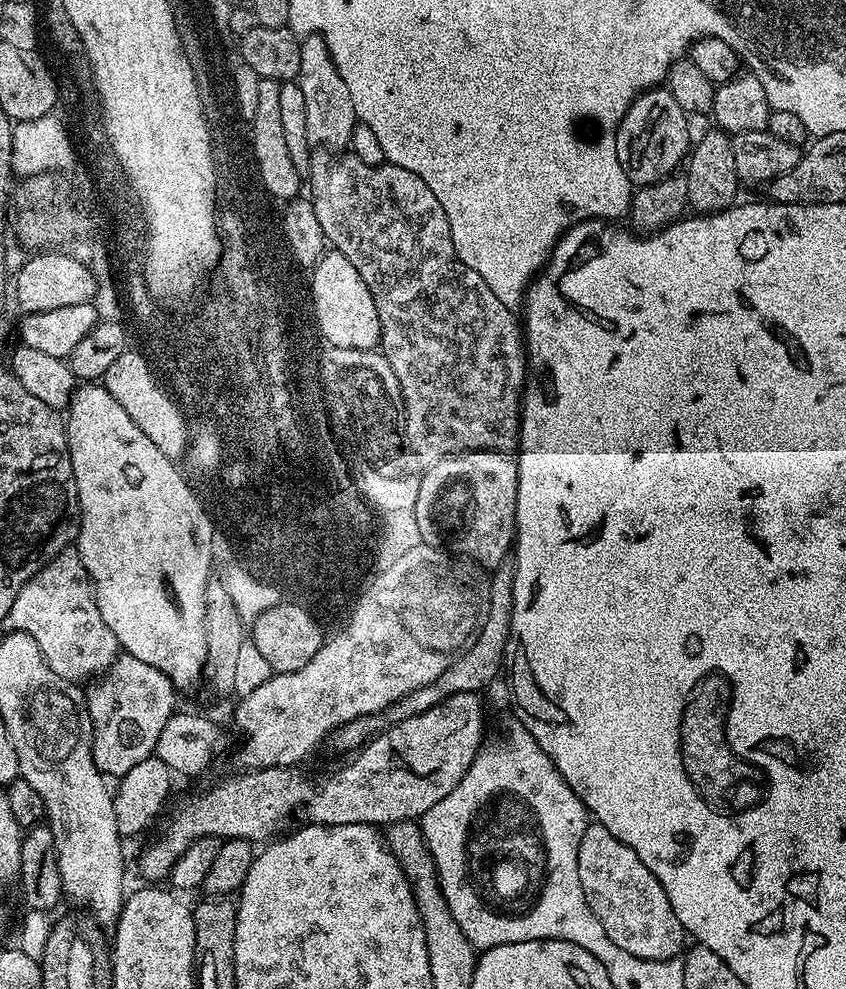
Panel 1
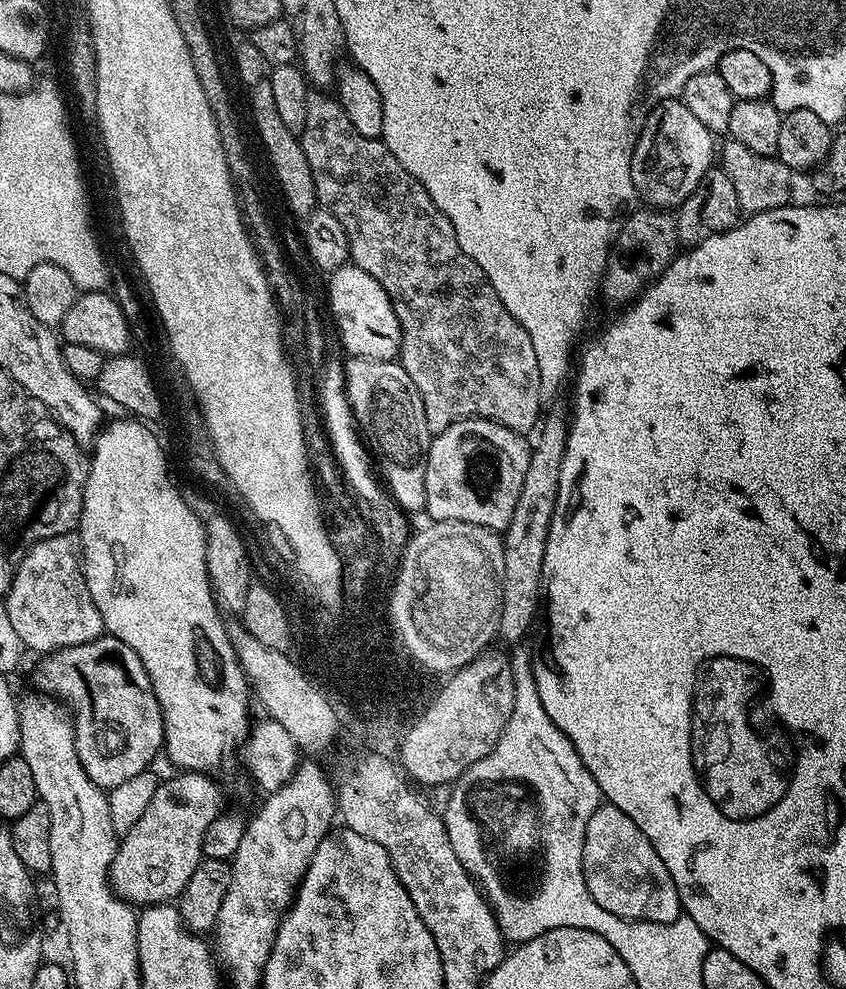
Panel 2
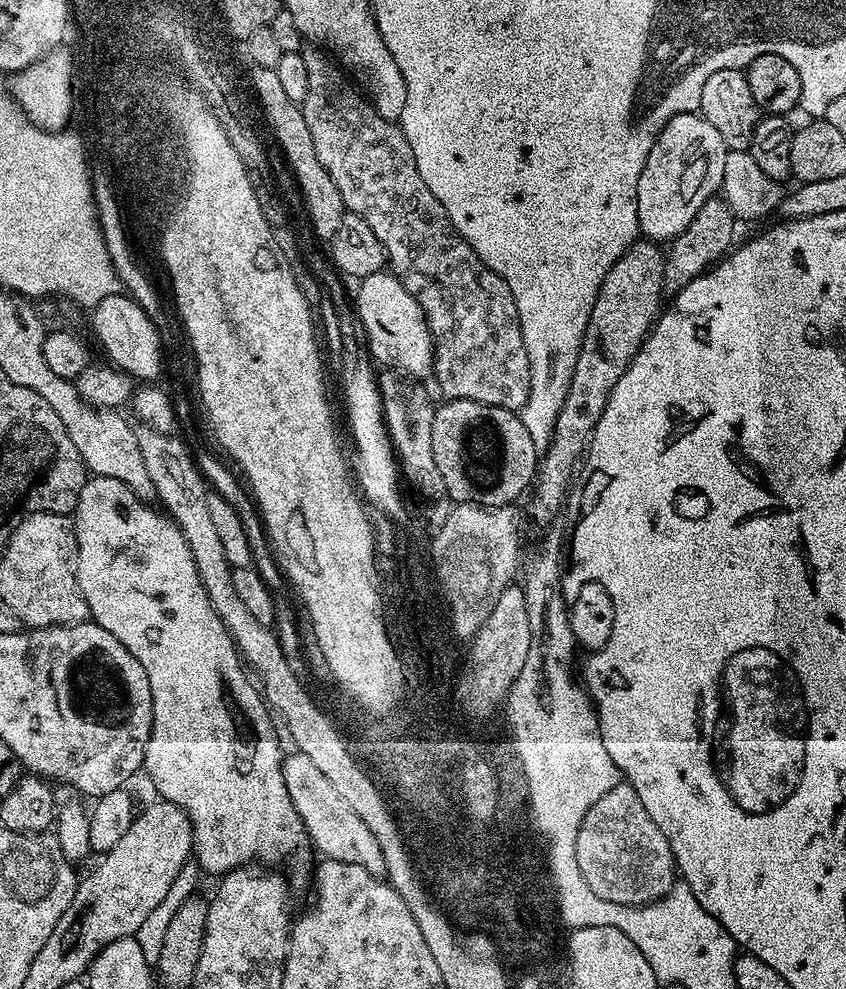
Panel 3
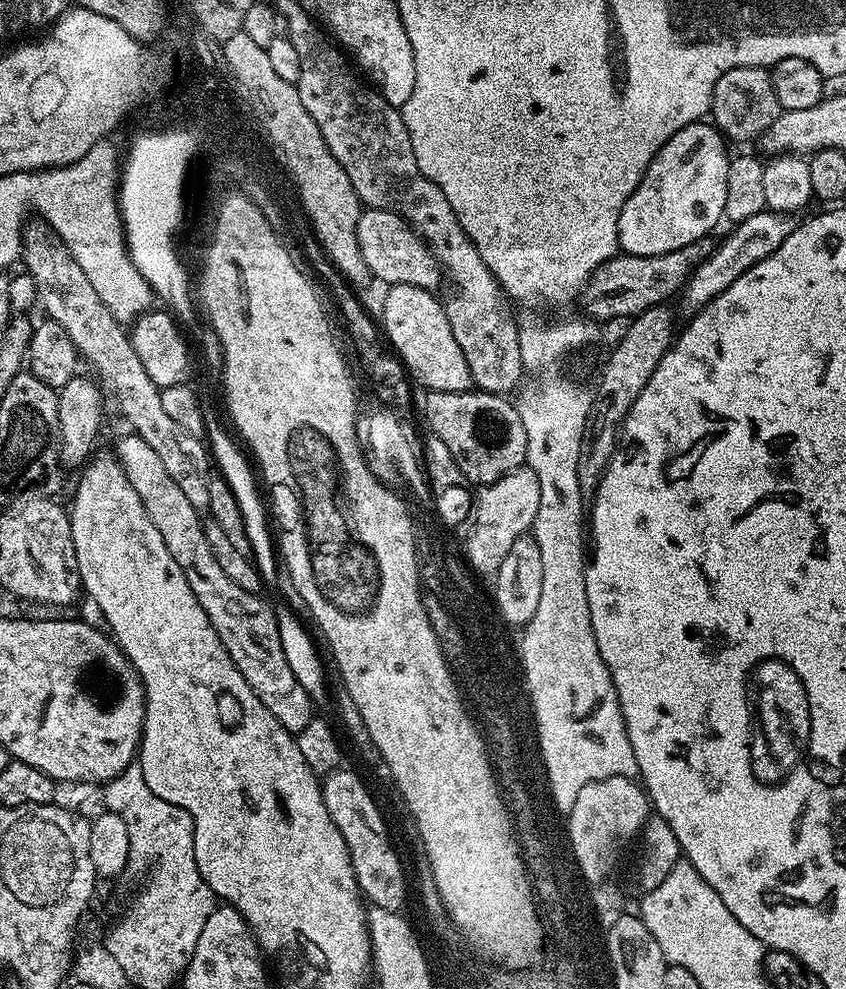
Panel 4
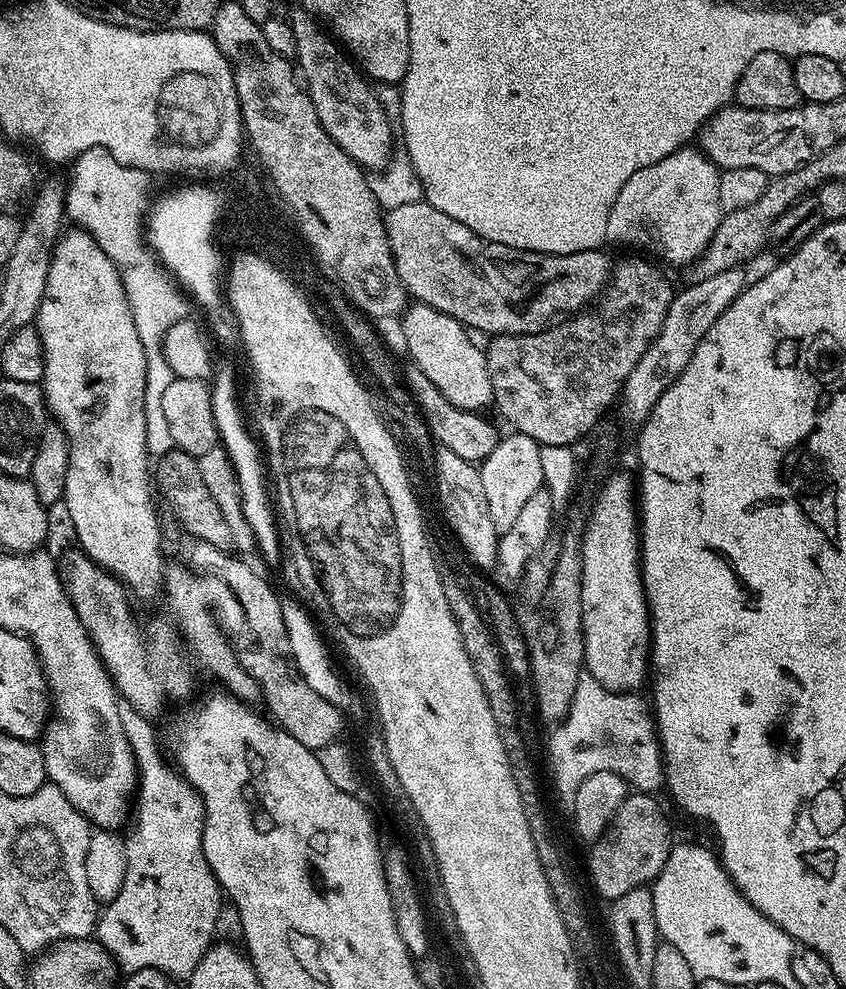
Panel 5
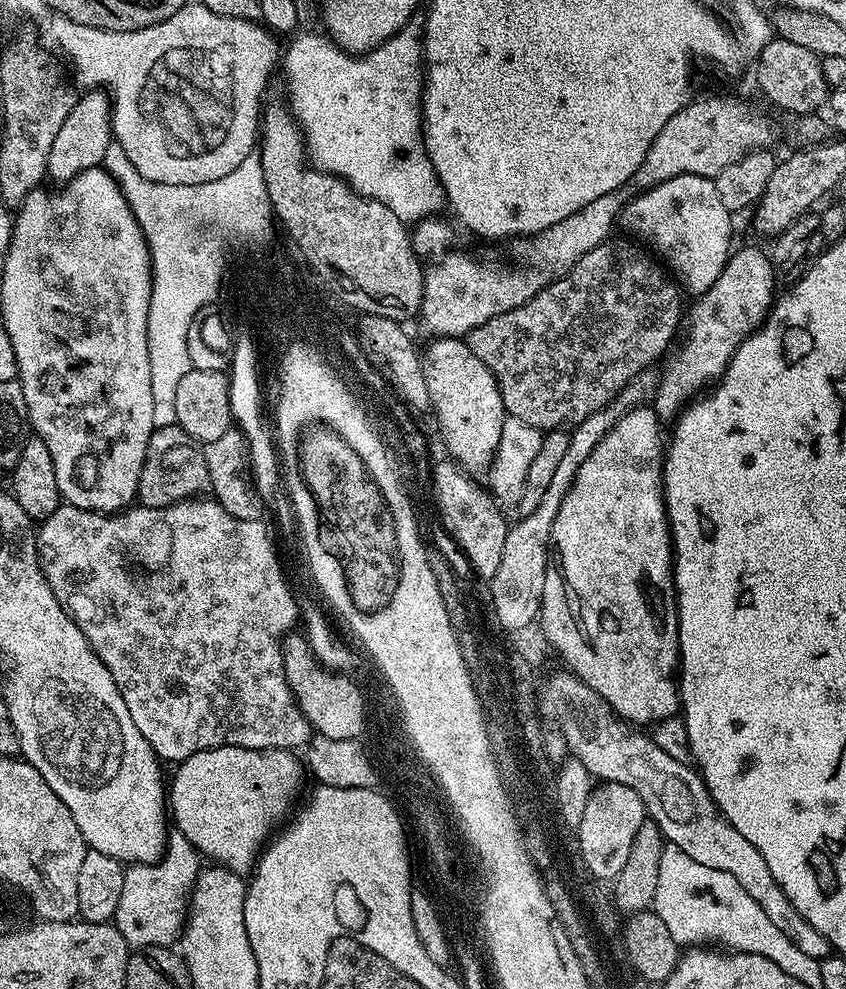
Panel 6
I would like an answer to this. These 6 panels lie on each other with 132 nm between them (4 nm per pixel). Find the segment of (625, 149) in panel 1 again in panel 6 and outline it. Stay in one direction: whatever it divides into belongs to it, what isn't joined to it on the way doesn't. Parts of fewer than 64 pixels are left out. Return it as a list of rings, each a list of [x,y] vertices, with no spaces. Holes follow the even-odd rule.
[[[675,176],[658,186],[643,189],[625,203],[622,224],[623,220],[625,230],[633,232],[628,234],[647,245],[667,265],[671,275],[693,294],[710,290],[718,282],[734,248],[733,213],[722,206],[716,181],[707,176]]]

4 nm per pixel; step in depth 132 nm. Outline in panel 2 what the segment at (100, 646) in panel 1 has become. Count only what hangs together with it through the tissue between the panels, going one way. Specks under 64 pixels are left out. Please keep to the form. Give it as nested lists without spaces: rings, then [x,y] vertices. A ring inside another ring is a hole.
[[[76,532],[40,540],[24,553],[6,594],[6,603],[11,625],[23,647],[33,648],[39,654],[97,640],[106,632],[102,614],[98,614],[98,606],[94,606],[94,598],[90,598],[86,586],[80,538]]]

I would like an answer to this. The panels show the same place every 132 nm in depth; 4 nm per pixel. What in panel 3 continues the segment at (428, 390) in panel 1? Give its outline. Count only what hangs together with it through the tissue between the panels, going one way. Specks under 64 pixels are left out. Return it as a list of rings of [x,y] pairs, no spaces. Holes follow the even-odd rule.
[[[316,46],[305,47],[302,55],[306,62],[306,98],[302,111],[314,142],[314,154],[318,154],[318,162],[322,162],[334,186],[338,186],[345,209],[360,215],[370,226],[384,248],[392,275],[410,290],[418,306],[422,306],[424,321],[432,335],[432,372],[437,386],[450,400],[486,402],[519,413],[526,406],[526,398],[530,398],[530,358],[526,358],[526,342],[522,342],[518,306],[510,294],[510,286],[487,268],[482,258],[456,233],[442,202],[422,182],[422,174],[418,174],[414,162],[414,150],[410,150],[410,142],[406,142],[399,123],[378,115],[331,55]]]

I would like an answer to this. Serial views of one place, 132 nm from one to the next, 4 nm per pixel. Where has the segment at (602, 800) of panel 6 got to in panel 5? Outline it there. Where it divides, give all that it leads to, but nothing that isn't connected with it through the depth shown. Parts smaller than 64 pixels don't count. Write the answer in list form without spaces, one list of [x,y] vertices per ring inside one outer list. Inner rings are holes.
[[[628,795],[613,816],[612,823],[604,829],[604,835],[591,845],[587,872],[591,887],[596,887],[597,894],[605,902],[611,902],[622,898],[622,894],[630,894],[630,890],[651,885],[666,865],[673,845],[672,828],[668,825],[668,816],[660,809],[659,802],[652,796]]]

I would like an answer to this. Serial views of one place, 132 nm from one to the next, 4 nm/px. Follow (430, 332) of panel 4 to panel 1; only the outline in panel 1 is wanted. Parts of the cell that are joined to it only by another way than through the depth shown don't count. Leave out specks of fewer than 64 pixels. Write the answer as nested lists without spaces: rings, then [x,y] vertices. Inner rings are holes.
[[[332,250],[317,261],[310,275],[312,275],[310,308],[314,313],[315,327],[328,339],[327,343],[333,348],[375,349],[380,342],[378,310],[358,270],[350,266],[350,262],[341,252]]]

